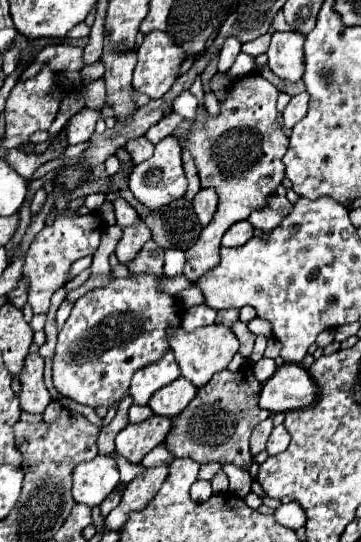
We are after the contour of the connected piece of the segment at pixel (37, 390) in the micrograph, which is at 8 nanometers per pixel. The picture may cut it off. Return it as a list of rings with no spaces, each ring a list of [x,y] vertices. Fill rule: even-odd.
[[[29,354],[21,370],[21,408],[25,412],[43,414],[51,402],[51,394],[43,382],[43,358],[39,354]]]

